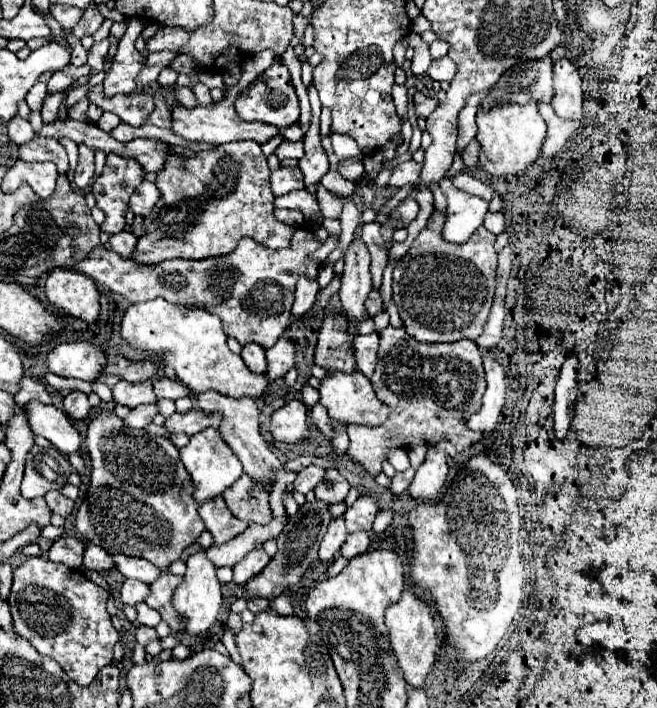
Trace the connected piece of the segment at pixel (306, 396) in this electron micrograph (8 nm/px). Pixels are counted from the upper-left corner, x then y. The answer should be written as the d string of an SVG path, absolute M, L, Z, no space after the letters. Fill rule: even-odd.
M305 385L305 387L303 387L303 391L301 391L301 401L311 409L311 407L319 401L319 391L317 391L317 389L313 389L311 385Z

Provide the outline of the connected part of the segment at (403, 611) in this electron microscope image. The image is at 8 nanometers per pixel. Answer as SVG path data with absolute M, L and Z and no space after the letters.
M405 589L401 599L393 603L385 613L385 625L389 631L391 651L395 655L397 667L403 673L403 679L411 687L421 687L429 669L437 659L437 635L433 625L433 613L429 611L427 603L415 595L415 591Z

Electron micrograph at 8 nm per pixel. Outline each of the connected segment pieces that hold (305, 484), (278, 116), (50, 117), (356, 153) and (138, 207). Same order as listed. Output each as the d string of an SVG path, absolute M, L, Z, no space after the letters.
M309 465L305 469L301 469L297 473L297 479L295 479L295 491L301 491L301 493L307 493L311 491L321 479L325 477L325 469L323 467L317 467L317 465Z
M273 63L269 69L265 69L247 89L243 89L239 93L239 97L235 101L235 111L245 121L261 121L267 125L275 125L279 129L285 129L285 127L297 123L299 99L291 85L289 69L281 63Z
M59 91L59 93L47 93L45 101L43 101L43 109L41 109L41 115L43 115L43 121L55 121L57 119L57 113L59 113L59 107L65 99L65 91Z
M331 135L331 141L333 141L333 151L335 151L339 161L345 161L345 159L363 161L363 153L359 151L357 143L351 137L347 137L347 135Z
M143 181L141 185L137 185L135 193L131 195L129 209L135 215L147 217L151 213L151 209L155 207L157 201L159 201L159 189L157 189L157 185L155 183L149 183L149 181Z

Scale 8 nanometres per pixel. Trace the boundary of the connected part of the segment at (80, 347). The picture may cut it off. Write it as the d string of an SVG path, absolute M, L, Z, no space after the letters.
M73 341L57 345L47 357L51 373L83 381L95 381L103 371L105 361L107 355L103 347L89 341Z

